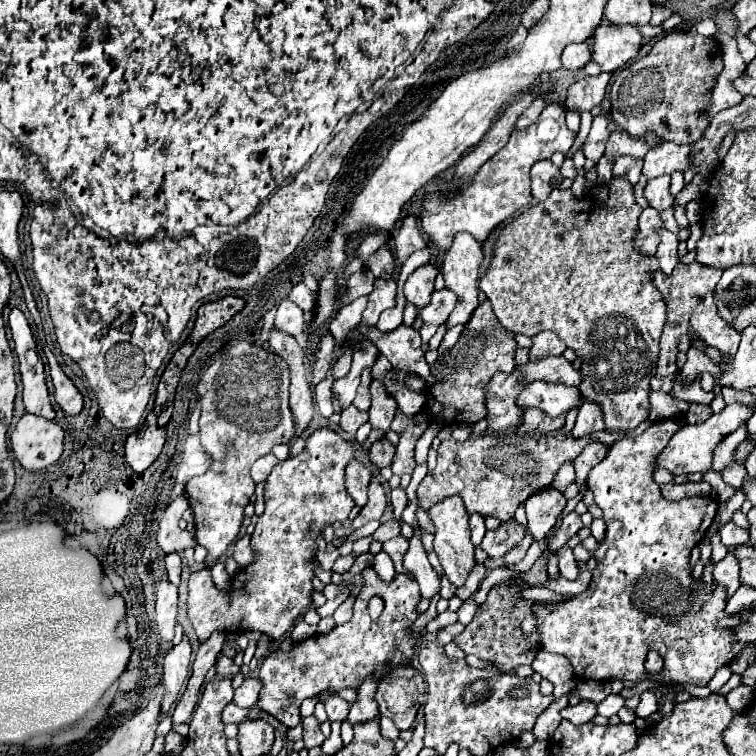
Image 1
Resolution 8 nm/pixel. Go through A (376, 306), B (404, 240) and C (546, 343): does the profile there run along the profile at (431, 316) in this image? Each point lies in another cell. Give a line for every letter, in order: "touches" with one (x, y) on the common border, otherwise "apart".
A: apart
B: apart
C: apart

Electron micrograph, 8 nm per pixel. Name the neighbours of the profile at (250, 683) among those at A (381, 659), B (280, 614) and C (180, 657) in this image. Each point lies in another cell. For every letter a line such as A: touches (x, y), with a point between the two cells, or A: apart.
A: touches (261, 687)
B: apart
C: apart

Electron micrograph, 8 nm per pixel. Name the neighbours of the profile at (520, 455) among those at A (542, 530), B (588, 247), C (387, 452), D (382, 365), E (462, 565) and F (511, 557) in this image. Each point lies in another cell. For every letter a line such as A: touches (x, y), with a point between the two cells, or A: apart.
A: touches (535, 493)
B: touches (614, 431)
C: apart
D: apart
E: touches (448, 498)
F: apart

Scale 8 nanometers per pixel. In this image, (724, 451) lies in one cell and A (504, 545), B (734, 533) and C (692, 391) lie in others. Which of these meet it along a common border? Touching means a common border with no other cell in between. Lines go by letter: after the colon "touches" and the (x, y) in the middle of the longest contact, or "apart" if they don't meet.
A: apart
B: apart
C: apart

